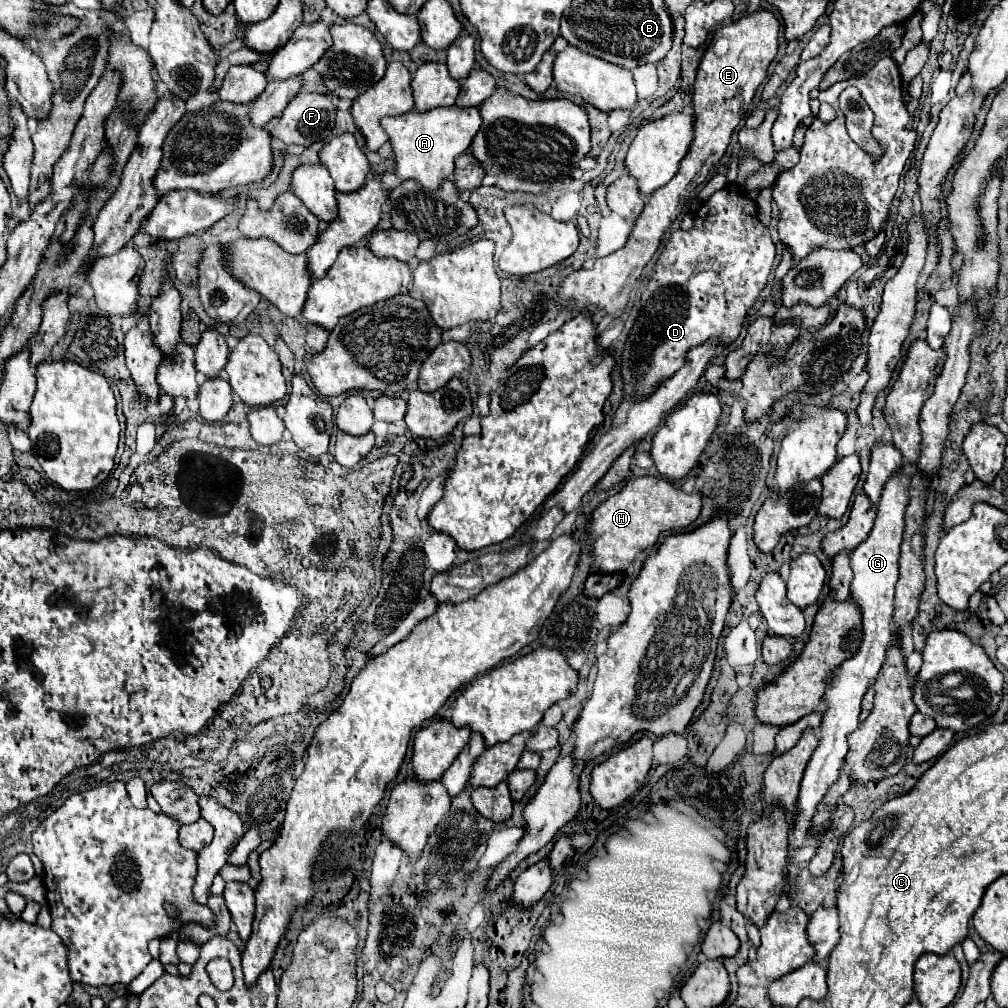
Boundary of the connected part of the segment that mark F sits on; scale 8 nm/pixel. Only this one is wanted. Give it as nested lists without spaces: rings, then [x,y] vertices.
[[[299,92],[287,108],[281,112],[281,116],[271,118],[263,128],[271,134],[273,140],[283,142],[283,144],[301,144],[301,146],[311,146],[313,142],[325,140],[335,122],[335,104],[331,96],[319,94],[319,92]]]

